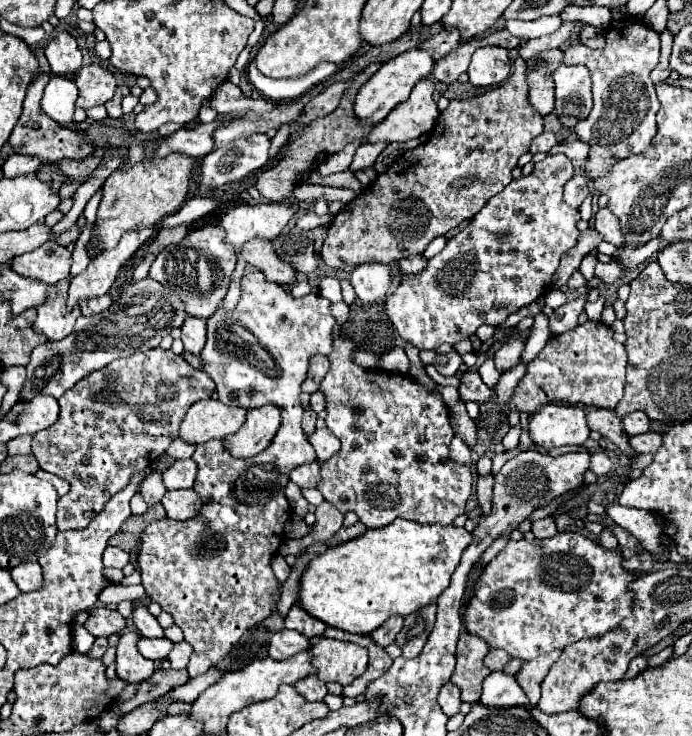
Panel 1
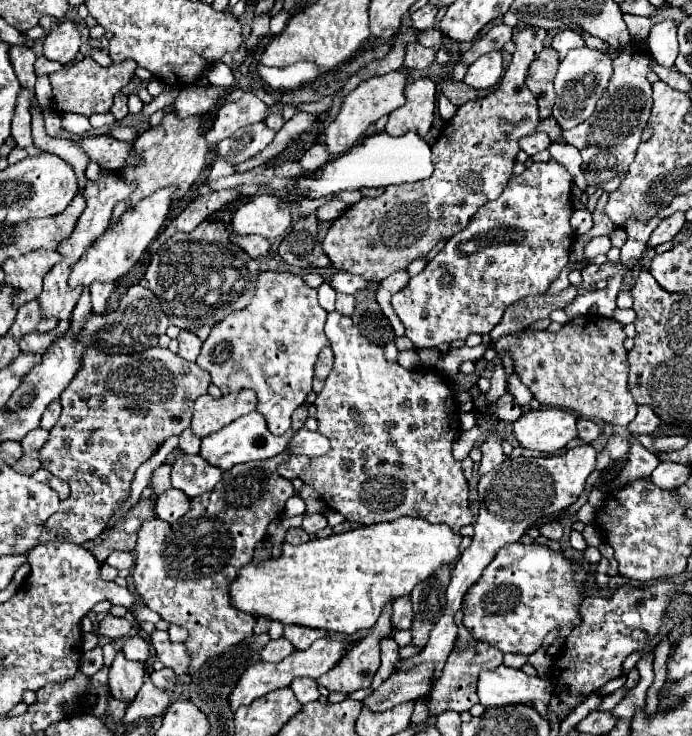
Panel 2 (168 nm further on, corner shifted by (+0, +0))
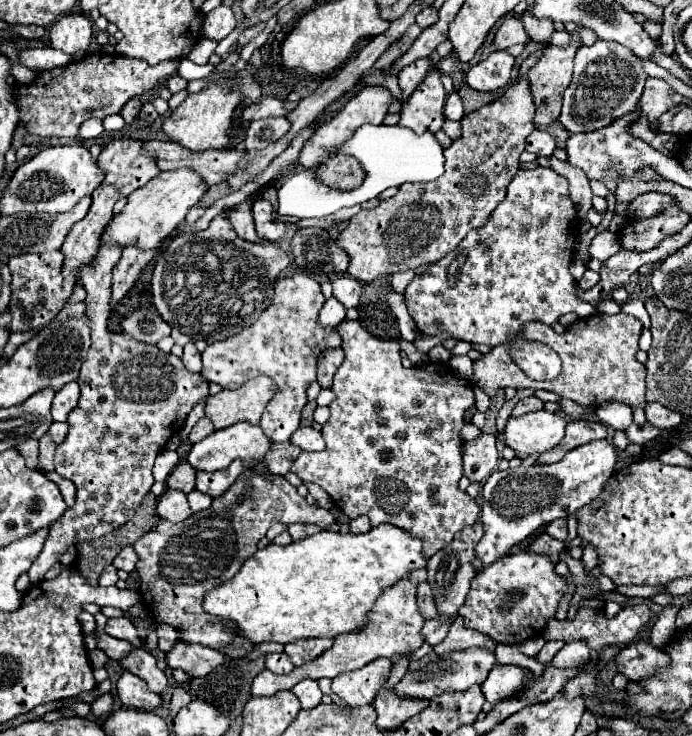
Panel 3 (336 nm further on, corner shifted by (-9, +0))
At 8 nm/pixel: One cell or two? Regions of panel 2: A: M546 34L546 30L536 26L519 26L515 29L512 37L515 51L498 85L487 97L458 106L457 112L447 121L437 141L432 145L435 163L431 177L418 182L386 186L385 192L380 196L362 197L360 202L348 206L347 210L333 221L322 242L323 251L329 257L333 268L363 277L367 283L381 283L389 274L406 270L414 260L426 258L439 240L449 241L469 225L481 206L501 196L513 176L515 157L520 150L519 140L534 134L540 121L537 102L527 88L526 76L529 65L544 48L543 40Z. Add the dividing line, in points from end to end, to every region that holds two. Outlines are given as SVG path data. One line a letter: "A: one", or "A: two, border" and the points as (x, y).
A: one

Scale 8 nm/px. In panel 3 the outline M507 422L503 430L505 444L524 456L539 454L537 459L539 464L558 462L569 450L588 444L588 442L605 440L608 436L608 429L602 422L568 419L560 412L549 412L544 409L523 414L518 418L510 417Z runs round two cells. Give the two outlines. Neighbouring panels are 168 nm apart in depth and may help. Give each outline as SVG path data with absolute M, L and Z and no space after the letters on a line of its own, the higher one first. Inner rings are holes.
M536 410L518 416L518 418L510 417L507 421L506 428L503 430L505 444L513 448L518 454L530 456L531 454L543 454L549 452L560 444L565 436L568 418L560 412L549 412L548 410Z
M568 419L565 436L560 441L560 444L549 452L539 454L537 463L552 464L558 462L569 450L588 444L588 442L605 440L606 436L608 436L608 429L602 422Z

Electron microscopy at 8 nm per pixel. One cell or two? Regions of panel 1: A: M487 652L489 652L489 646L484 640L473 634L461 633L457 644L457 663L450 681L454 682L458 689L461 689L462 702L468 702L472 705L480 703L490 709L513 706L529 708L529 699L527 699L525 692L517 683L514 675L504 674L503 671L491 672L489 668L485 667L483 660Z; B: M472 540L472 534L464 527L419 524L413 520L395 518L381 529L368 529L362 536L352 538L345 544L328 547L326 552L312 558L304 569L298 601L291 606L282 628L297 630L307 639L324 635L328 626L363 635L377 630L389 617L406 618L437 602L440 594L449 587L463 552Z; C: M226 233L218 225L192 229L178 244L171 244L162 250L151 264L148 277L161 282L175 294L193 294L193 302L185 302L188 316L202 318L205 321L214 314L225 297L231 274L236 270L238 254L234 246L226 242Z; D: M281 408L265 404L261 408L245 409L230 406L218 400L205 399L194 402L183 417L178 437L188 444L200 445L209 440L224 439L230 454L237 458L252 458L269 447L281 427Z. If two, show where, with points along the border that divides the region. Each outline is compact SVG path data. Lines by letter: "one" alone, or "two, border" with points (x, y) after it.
A: two, border (491, 672), (481, 683), (480, 702)
B: two, border (297, 601), (310, 615), (321, 619), (328, 625)
C: one
D: two, border (248, 409), (240, 427), (234, 433), (223, 438)

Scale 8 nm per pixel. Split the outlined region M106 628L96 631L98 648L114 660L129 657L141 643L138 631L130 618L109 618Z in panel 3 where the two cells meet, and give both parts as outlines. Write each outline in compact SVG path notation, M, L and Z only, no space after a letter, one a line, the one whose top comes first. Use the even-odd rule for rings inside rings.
M119 617L119 618L109 618L104 632L113 636L113 638L119 638L120 640L129 640L130 643L140 644L141 639L139 638L138 631L134 624L132 624L130 618Z
M98 630L96 634L98 648L103 650L106 656L117 661L129 657L130 653L133 653L134 649L138 647L138 644L130 643L129 640L113 638L113 636L106 634L104 630Z

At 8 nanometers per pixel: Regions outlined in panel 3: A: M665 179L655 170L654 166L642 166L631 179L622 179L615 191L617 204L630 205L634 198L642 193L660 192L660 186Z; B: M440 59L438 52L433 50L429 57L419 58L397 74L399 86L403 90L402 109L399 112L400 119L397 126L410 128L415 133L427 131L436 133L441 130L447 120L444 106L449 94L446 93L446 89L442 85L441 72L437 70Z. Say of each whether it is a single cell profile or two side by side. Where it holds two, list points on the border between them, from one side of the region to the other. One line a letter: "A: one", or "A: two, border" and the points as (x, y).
A: two, border (638, 172), (638, 176), (645, 182), (661, 181)
B: two, border (429, 57), (430, 66), (424, 79), (405, 100), (401, 101)

